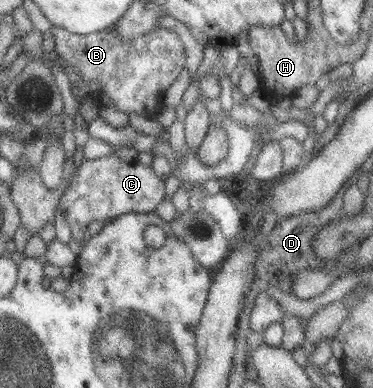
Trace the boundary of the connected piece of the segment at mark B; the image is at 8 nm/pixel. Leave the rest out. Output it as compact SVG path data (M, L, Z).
M155 26L141 37L125 39L111 33L99 31L86 35L76 35L66 30L51 27L55 51L71 59L74 72L81 78L81 85L97 82L96 92L109 102L109 107L117 112L152 118L160 108L163 90L177 78L182 70L185 56L181 41L173 31Z

